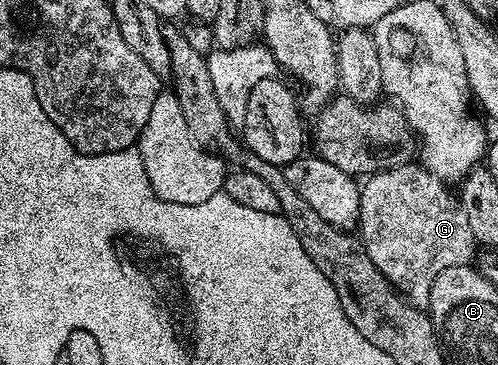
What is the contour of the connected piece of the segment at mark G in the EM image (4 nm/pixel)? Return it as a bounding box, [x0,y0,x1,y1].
[359,164,475,307]

